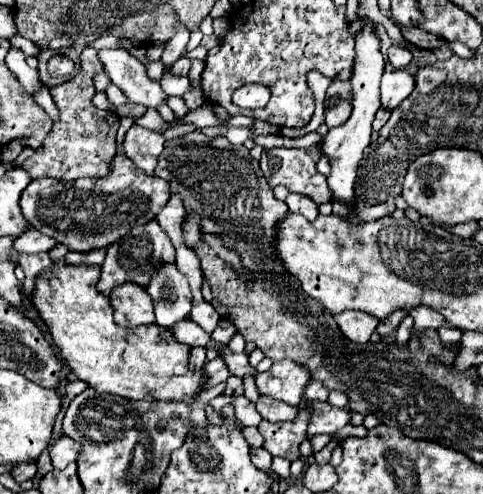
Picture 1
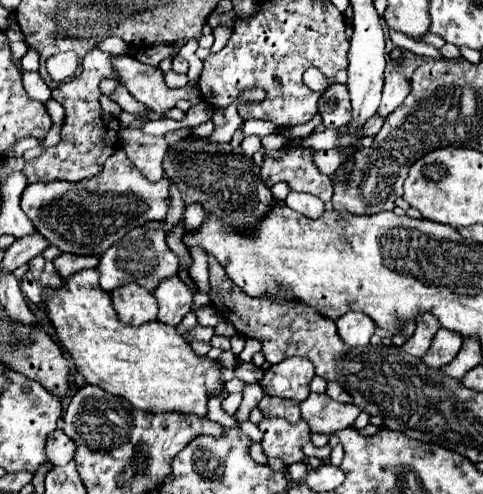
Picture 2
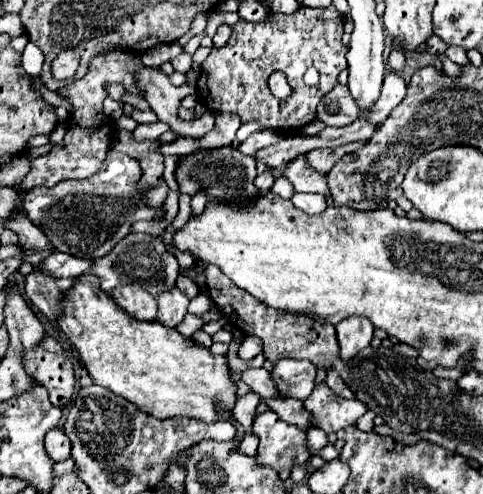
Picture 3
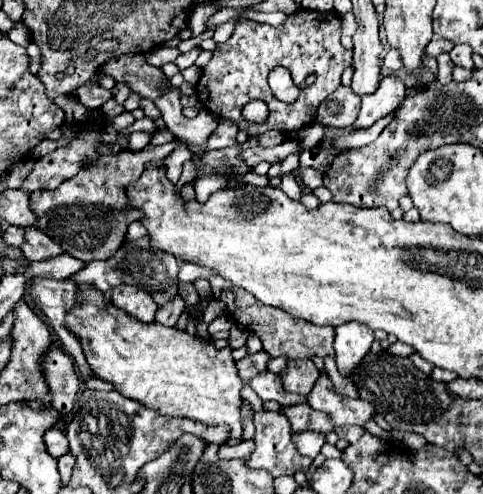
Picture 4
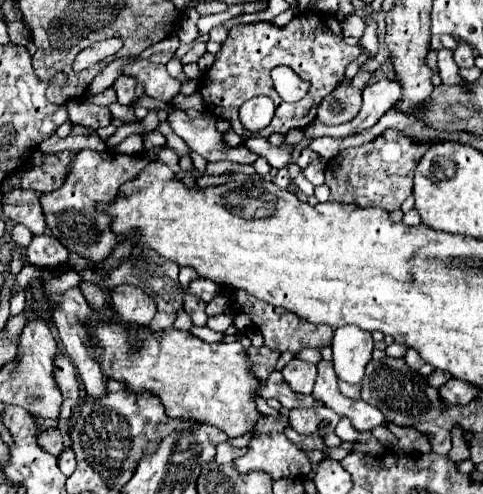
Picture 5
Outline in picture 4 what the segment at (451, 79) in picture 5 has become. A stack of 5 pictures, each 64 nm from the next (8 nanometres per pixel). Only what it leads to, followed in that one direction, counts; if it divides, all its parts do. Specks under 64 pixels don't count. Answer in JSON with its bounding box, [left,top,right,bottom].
[436,54,454,82]

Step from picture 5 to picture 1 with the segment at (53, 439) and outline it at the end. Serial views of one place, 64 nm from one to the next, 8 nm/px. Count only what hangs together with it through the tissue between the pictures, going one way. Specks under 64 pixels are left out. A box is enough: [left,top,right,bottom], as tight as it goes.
[50,436,82,470]

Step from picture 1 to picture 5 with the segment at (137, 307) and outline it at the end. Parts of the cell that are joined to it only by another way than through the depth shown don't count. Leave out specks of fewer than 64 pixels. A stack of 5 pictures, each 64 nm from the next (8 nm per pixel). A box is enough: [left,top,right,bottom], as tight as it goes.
[112,284,156,326]

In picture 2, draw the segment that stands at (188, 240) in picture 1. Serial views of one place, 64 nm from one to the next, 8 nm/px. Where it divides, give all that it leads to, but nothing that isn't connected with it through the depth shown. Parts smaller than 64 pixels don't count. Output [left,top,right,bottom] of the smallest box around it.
[184,204,210,293]

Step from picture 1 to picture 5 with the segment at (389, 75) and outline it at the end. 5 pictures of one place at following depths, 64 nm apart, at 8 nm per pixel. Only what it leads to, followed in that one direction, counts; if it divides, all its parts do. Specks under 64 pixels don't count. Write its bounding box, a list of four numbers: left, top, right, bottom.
[303,80,402,138]

